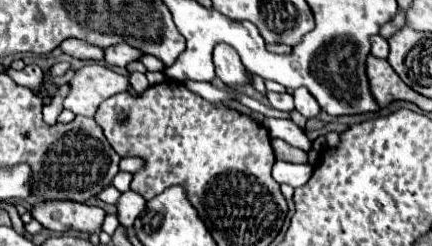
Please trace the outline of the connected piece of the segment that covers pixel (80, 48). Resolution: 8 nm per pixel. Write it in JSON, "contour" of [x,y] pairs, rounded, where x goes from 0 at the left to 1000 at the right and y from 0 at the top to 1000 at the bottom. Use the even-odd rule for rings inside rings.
{"contour":[[[155,159],[137,183],[137,199],[174,240],[192,240],[192,248],[234,248],[238,240],[238,199],[234,191],[220,191],[220,183],[206,183],[197,167],[183,167],[183,159]]]}

